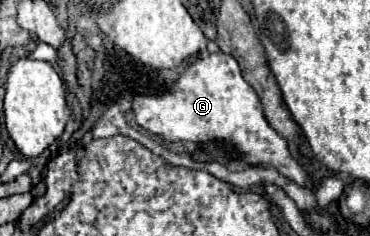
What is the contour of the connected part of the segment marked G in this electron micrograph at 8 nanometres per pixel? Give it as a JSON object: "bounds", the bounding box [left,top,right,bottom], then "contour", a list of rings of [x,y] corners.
{"bounds":[132,54,350,208],"contour":[[[208,54],[196,60],[192,66],[184,70],[184,74],[170,86],[170,92],[154,94],[154,96],[136,96],[132,102],[132,110],[136,114],[136,122],[160,134],[168,142],[206,142],[216,138],[230,138],[238,146],[242,154],[250,158],[250,164],[274,164],[276,170],[286,178],[294,180],[300,186],[312,188],[316,192],[318,204],[326,208],[330,202],[342,196],[344,186],[350,184],[336,176],[324,176],[320,180],[312,180],[308,172],[292,158],[288,150],[288,142],[280,136],[266,120],[262,112],[262,104],[256,96],[256,90],[246,84],[242,78],[238,62],[230,54]]]}

